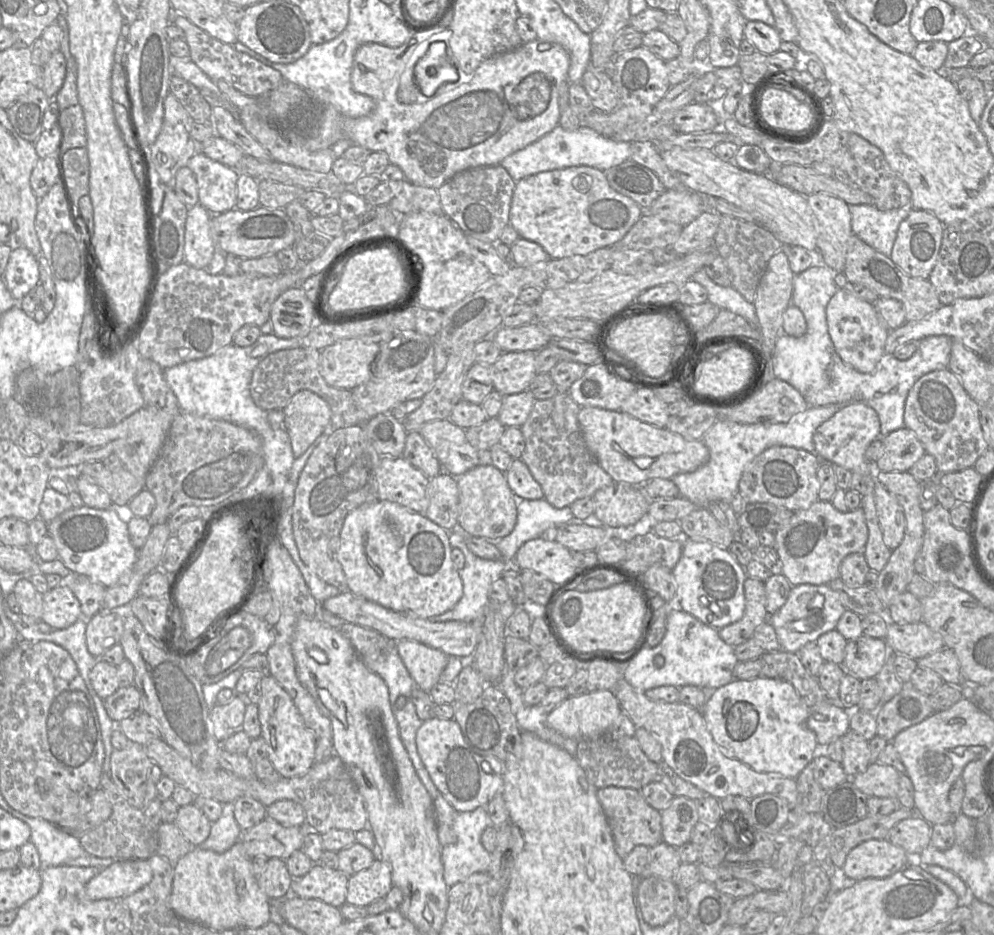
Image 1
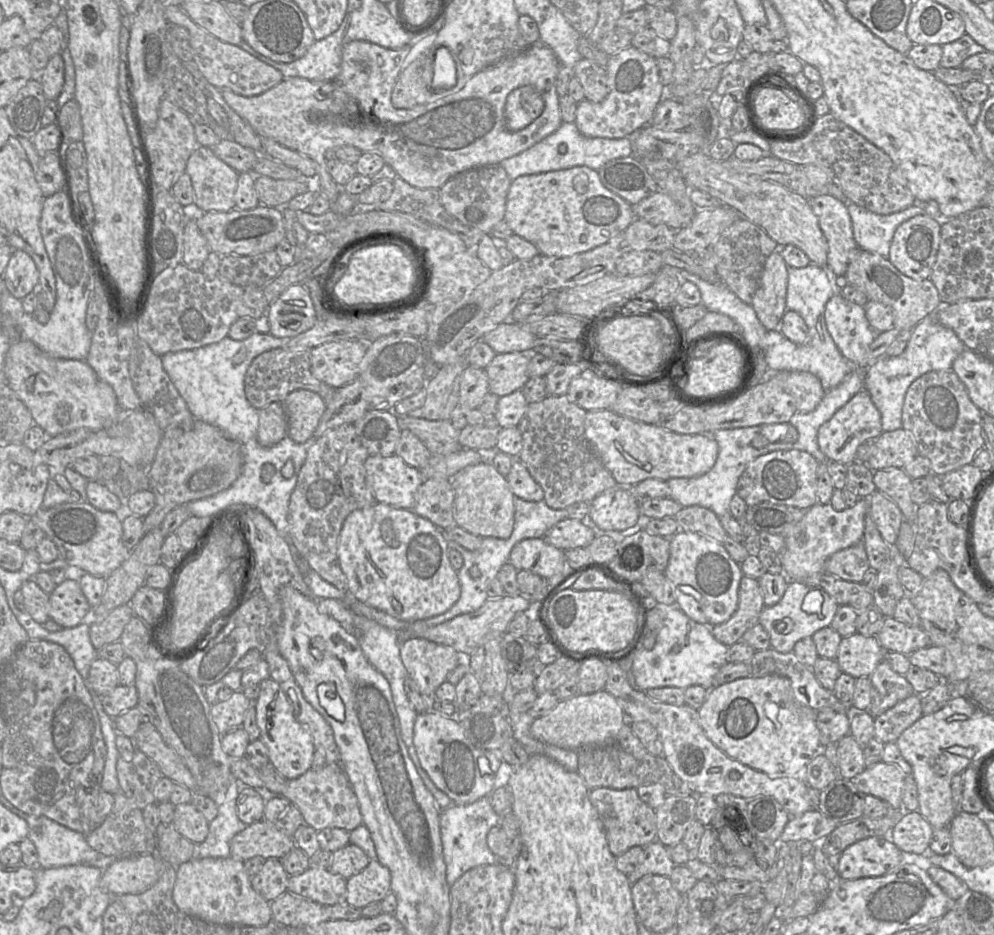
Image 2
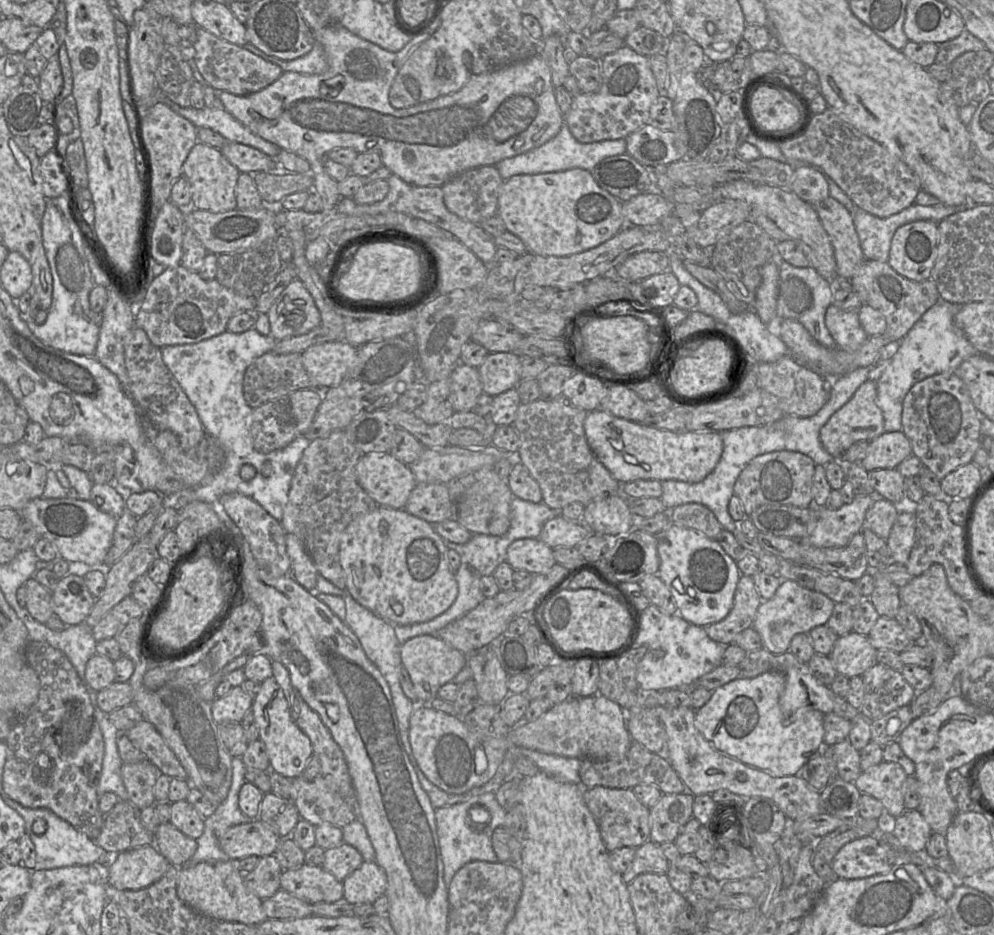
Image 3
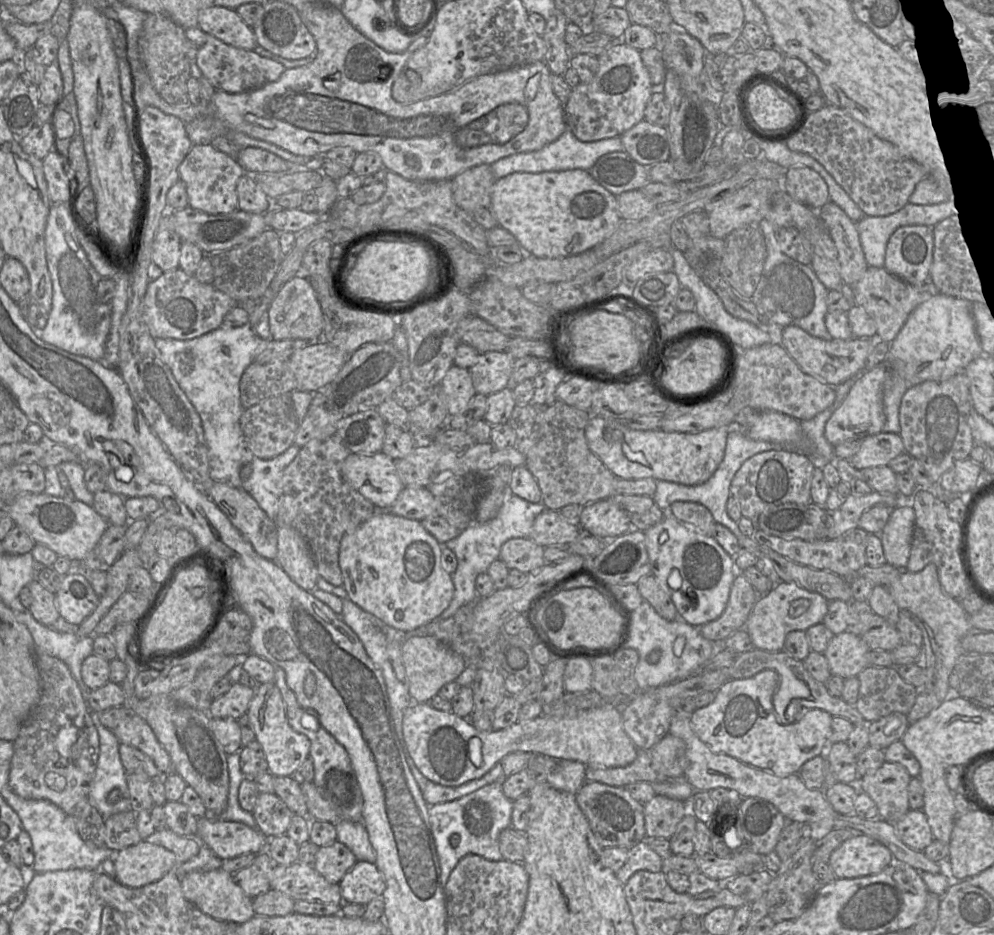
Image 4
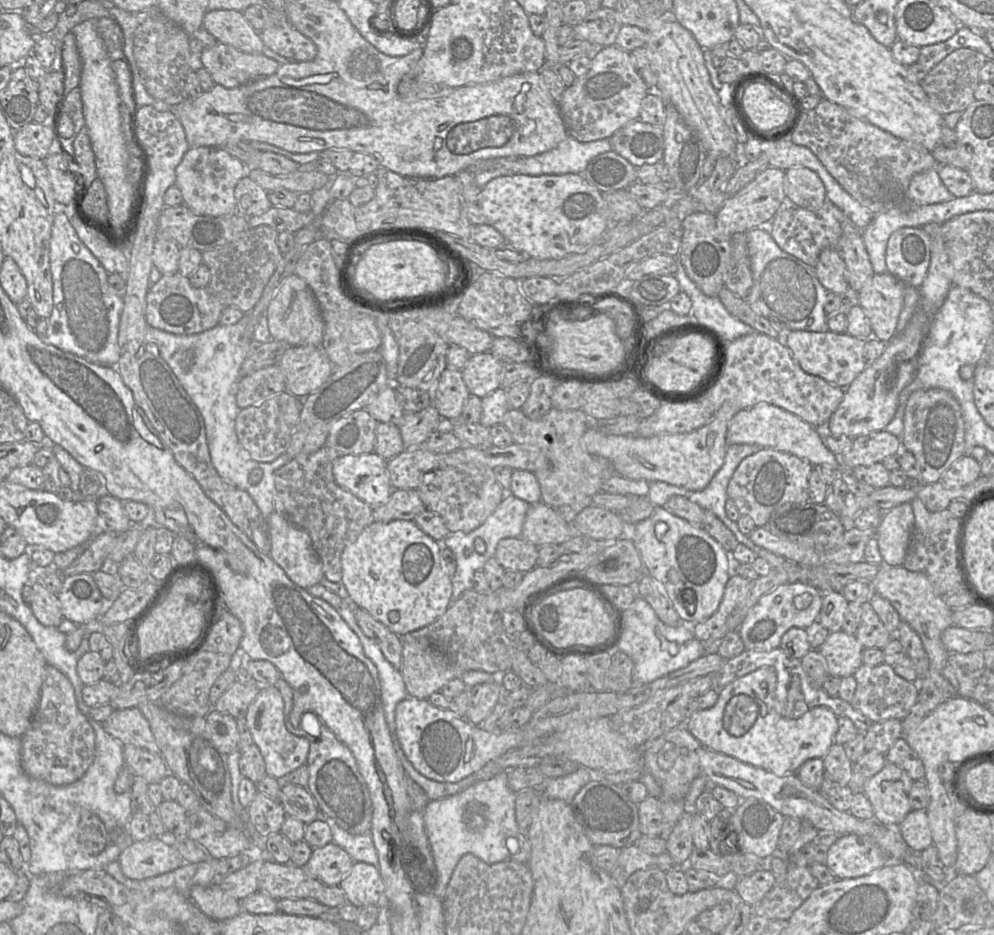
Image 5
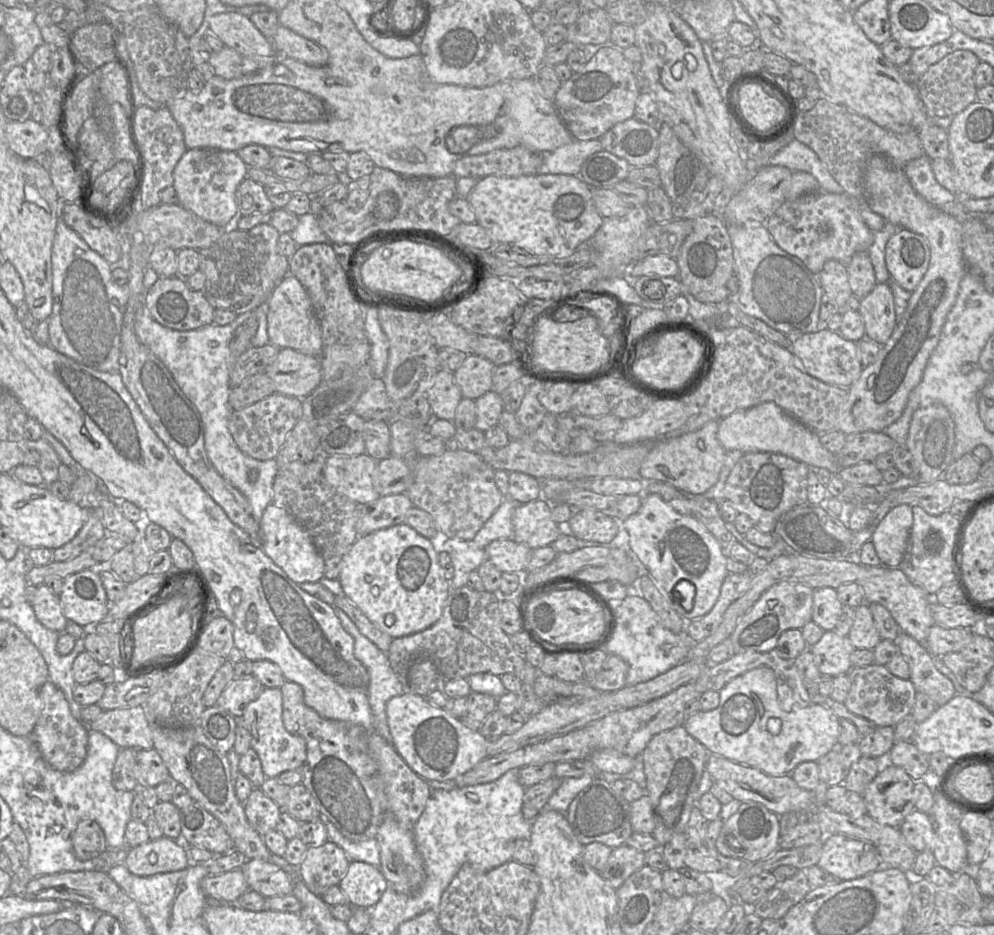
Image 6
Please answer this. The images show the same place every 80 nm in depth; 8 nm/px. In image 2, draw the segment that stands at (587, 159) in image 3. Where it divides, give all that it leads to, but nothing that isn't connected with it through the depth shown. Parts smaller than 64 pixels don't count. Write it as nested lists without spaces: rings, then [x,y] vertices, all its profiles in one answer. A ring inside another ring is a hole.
[[[562,122],[555,132],[543,140],[517,155],[502,160],[499,164],[512,181],[521,175],[538,174],[575,166],[586,166],[598,170],[612,159],[628,157],[632,154],[633,145],[629,137],[618,139],[587,137],[579,132],[574,122]]]

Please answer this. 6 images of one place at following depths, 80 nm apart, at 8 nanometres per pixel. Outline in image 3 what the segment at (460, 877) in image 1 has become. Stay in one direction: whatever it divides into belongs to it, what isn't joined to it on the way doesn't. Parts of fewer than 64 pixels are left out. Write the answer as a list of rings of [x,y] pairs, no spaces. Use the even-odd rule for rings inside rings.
[[[494,792],[477,795],[466,802],[436,809],[435,821],[440,853],[444,863],[444,882],[447,888],[454,875],[465,864],[472,861],[499,862],[492,847],[492,834],[497,827],[503,826],[506,814],[507,811],[500,806]],[[474,806],[486,807],[491,815],[490,823],[480,830],[475,829],[469,821],[468,813]]]

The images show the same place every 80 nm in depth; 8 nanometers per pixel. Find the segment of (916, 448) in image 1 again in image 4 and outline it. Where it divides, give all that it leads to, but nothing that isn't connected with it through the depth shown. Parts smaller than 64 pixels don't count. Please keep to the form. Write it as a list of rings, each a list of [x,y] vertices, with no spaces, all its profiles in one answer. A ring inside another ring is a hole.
[[[881,431],[862,439],[859,451],[849,462],[859,470],[887,466],[891,460],[904,452],[905,447],[900,434]]]

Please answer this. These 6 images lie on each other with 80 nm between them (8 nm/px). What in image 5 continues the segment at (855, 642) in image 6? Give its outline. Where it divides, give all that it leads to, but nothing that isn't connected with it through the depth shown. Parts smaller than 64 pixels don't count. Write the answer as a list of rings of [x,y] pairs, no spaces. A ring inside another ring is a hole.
[[[863,603],[864,610],[856,638],[865,648],[883,649],[894,637],[884,626],[878,614],[869,603]]]

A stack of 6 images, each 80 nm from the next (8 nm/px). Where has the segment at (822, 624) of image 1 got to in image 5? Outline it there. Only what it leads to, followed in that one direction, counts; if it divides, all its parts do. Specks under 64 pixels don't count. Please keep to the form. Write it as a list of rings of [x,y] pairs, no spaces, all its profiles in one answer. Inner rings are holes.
[[[803,582],[785,583],[779,585],[771,592],[763,595],[759,601],[748,611],[738,628],[740,637],[747,650],[771,651],[779,648],[782,636],[792,627],[806,629],[815,621],[822,608],[822,593],[813,585]],[[808,593],[812,596],[811,604],[804,610],[794,606],[794,598]]]

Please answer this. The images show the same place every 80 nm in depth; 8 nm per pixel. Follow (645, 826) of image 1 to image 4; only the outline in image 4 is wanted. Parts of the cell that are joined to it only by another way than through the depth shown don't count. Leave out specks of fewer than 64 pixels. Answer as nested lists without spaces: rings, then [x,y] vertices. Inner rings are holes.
[[[585,782],[576,793],[576,802],[586,816],[602,848],[631,849],[645,839],[644,805],[636,801],[626,787],[616,787],[600,782]]]

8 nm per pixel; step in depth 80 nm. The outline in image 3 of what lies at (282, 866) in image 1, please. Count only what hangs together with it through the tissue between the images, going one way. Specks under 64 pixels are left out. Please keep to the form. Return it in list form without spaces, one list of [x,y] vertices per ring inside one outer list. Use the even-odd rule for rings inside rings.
[[[274,855],[263,856],[251,872],[243,873],[243,880],[249,891],[264,900],[281,889],[282,872],[283,869]]]

